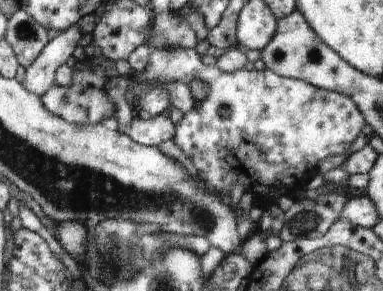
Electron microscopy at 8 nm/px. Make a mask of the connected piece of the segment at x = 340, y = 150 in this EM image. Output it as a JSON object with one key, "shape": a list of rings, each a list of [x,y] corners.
{"shape":[[[151,32],[147,40],[150,50],[148,63],[140,72],[138,80],[141,80],[145,87],[152,87],[152,84],[164,85],[164,72],[184,72],[190,74],[190,78],[208,84],[207,97],[202,102],[197,102],[196,106],[183,116],[182,121],[175,126],[172,140],[190,158],[205,184],[214,190],[221,190],[226,196],[230,194],[232,182],[239,182],[246,192],[251,191],[254,194],[256,203],[264,206],[264,209],[276,204],[276,198],[290,195],[288,188],[294,188],[294,184],[300,184],[300,187],[306,184],[320,160],[350,152],[350,144],[356,140],[356,136],[366,124],[362,118],[363,114],[360,114],[361,110],[348,95],[321,89],[300,79],[284,78],[266,68],[261,71],[240,69],[227,73],[219,68],[212,68],[212,65],[204,66],[196,49],[165,49],[153,46],[154,36],[154,32]]]}

